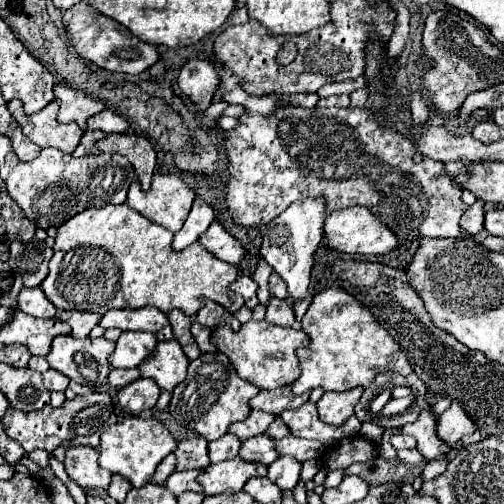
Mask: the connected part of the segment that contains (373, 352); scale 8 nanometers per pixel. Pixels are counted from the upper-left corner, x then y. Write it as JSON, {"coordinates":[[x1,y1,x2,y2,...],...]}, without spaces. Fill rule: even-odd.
{"coordinates":[[323,288,317,292,301,320,301,328,311,338,311,342,307,348,297,350,301,376,293,382,295,396,313,388,336,392,351,390,355,386,367,388,375,374,387,370,413,372,403,350,391,338,391,334,387,334,387,330,375,320,367,306,363,306,343,288]]}

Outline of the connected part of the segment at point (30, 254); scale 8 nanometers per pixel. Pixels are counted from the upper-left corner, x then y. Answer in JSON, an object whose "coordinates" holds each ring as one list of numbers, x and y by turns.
{"coordinates":[[15,240,9,246,9,266,21,274,25,288,37,288,47,278,47,264,53,256,53,250,39,240,21,242]]}

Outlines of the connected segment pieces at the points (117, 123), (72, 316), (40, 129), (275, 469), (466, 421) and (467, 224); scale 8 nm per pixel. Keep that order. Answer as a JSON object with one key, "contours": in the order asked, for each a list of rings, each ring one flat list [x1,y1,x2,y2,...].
{"contours":[[[103,110,95,116,89,118,89,128,87,130,103,130,105,134,111,134,111,132,127,132,129,130,129,122,119,116,117,112,113,110]],[[77,310,61,312,59,318,71,326,71,336,73,336,73,338,87,338,89,332,91,332,91,328,97,326,97,322,101,320,99,314,77,312]],[[13,100,9,104,9,110,11,110,13,118,19,122,23,134,39,148,53,146,53,148,59,148,59,150,71,154,81,142,83,130,79,126,57,122,57,110,59,110,57,100,53,100,43,110,39,110,39,114,31,114,31,116,27,116,23,112,23,106,19,100]],[[279,456,271,466,269,466,269,478,275,482,281,490,293,490,301,474,301,462,295,462,291,456]],[[453,400,451,406,439,416,439,424,437,424,439,438,445,440,449,446,453,446,455,442,461,440,461,436,473,432,475,432,475,422,467,416,463,406,457,400]],[[477,200,461,218,461,230,463,236,477,236,483,232,483,204,481,200]]]}

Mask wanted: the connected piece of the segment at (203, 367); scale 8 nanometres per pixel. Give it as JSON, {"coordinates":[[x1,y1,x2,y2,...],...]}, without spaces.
{"coordinates":[[205,352,189,362,187,378,175,386,171,392,169,412,187,430,195,430,207,440,217,440,227,434,233,422,245,420,251,412,249,400,259,392,259,388,237,376,229,358,221,352]]}

